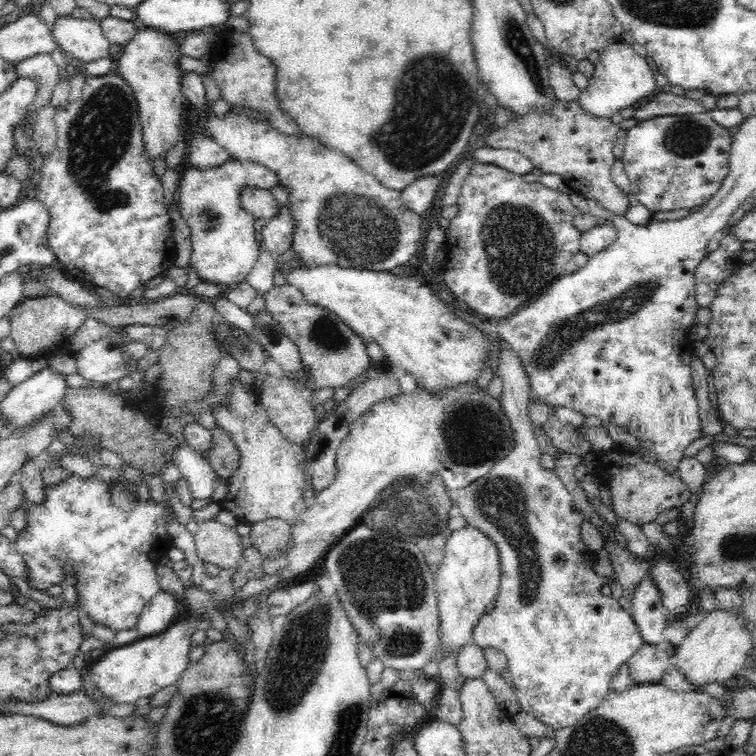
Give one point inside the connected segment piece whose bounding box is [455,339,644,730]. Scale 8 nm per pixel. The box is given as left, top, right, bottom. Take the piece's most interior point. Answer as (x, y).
(564, 640)

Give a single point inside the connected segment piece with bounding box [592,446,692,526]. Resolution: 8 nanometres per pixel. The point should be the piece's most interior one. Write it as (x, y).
(640, 491)

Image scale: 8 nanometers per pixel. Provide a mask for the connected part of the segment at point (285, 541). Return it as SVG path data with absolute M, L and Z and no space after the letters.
M280 518L255 522L251 527L252 531L245 543L256 545L263 556L273 551L286 551L292 545L292 525Z

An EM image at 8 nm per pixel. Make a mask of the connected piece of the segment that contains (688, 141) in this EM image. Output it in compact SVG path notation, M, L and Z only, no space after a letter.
M709 111L657 116L627 130L621 161L631 182L632 199L656 213L703 207L729 171L733 131L717 124Z

